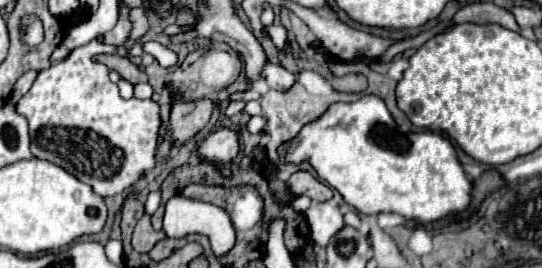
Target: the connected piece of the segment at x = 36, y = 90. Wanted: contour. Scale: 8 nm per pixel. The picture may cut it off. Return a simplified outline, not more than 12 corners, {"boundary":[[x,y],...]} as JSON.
{"boundary":[[98,39],[16,103],[32,155],[100,197],[172,153],[160,105],[122,99]]}

